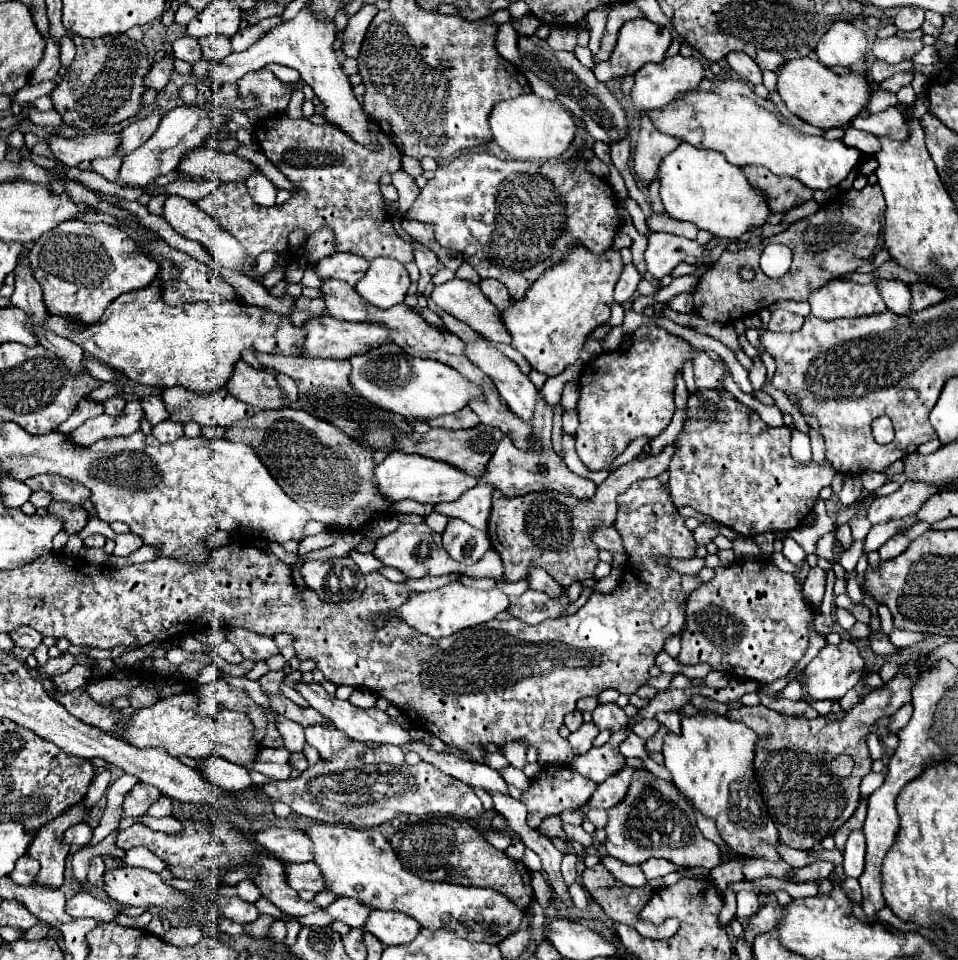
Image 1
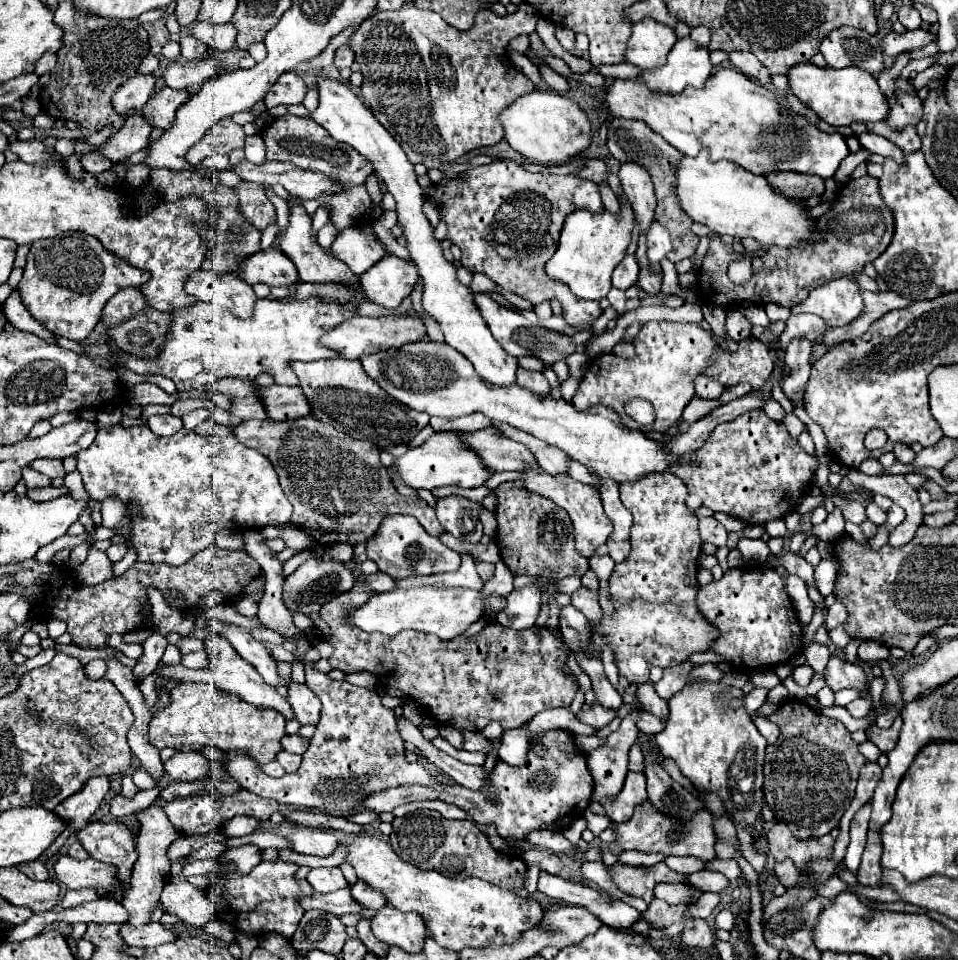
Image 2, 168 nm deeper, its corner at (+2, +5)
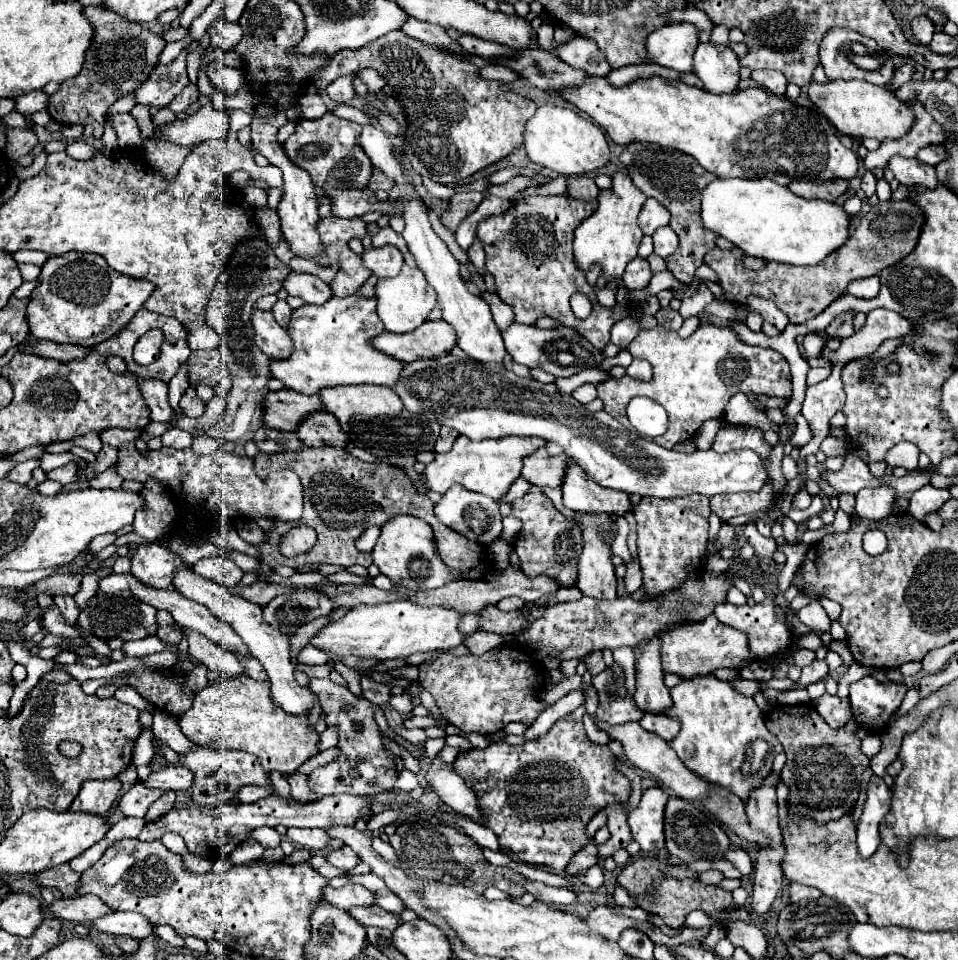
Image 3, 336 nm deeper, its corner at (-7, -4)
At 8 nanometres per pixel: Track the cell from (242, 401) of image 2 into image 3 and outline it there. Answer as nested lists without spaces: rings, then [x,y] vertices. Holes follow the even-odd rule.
[[[292,389],[268,393],[264,401],[264,425],[278,431],[296,431],[300,423],[312,415],[326,411],[318,395],[300,395]]]

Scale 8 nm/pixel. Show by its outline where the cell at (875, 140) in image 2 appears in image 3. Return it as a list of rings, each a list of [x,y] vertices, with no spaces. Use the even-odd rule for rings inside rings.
[[[894,155],[888,163],[888,169],[894,173],[894,177],[900,181],[900,185],[922,185],[926,189],[934,189],[938,185],[936,171],[930,165],[920,163],[916,157],[906,159],[902,155]]]

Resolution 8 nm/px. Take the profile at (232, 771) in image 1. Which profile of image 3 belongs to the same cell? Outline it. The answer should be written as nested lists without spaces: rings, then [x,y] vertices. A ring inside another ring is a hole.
[[[168,767],[160,771],[152,771],[144,781],[150,789],[164,789],[164,791],[186,791],[192,785],[192,771],[184,767]]]

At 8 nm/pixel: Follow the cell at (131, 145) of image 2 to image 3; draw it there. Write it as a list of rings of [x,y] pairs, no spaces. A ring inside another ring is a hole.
[[[212,103],[202,105],[198,113],[186,117],[184,121],[176,119],[162,131],[162,139],[168,139],[182,147],[200,145],[212,139],[226,139],[230,129],[230,117],[226,109],[216,109]]]

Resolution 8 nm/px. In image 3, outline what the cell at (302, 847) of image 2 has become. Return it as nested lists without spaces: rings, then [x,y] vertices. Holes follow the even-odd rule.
[[[342,847],[342,849],[336,849],[328,855],[328,861],[332,865],[336,865],[338,869],[342,869],[342,873],[348,873],[350,869],[354,869],[358,863],[360,863],[360,857],[350,849],[350,847]]]

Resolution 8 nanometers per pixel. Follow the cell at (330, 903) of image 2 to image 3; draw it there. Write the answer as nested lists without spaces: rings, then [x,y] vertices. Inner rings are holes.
[[[354,907],[350,909],[350,915],[360,921],[364,927],[382,927],[382,929],[390,929],[394,931],[400,923],[404,923],[400,919],[400,915],[392,915],[388,911],[384,911],[382,907]]]

